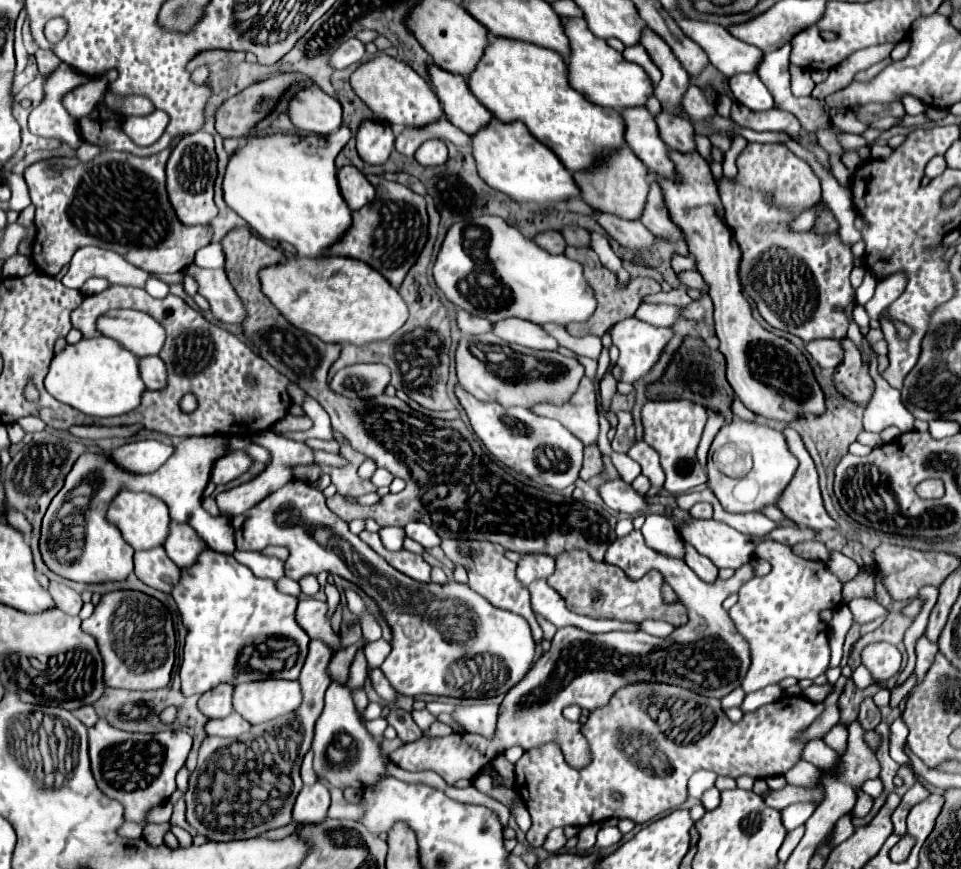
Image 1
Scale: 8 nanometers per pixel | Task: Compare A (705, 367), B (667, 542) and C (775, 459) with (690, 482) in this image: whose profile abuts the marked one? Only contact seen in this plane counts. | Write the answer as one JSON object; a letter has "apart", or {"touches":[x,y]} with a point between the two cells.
{"A":{"touches":[687,399]},"B":"apart","C":{"touches":[706,475]}}

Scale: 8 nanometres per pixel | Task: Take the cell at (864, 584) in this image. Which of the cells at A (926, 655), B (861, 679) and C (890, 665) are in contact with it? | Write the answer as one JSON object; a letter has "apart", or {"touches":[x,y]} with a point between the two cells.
{"A":"apart","B":"apart","C":"apart"}

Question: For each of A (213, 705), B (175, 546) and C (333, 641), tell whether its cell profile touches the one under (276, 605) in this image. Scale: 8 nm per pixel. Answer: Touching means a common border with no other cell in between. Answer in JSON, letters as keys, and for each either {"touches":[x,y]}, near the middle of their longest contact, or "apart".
{"A":{"touches":[216,687]},"B":{"touches":[196,561]},"C":{"touches":[297,621]}}

